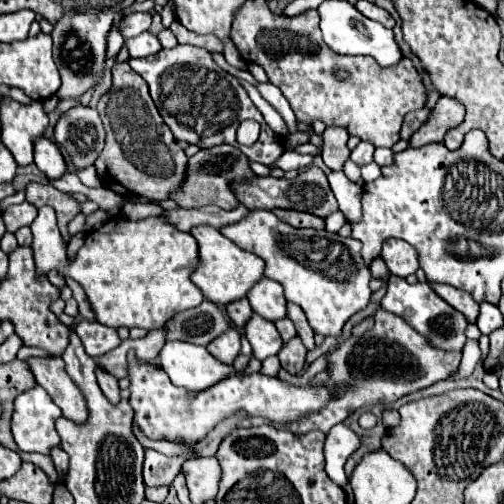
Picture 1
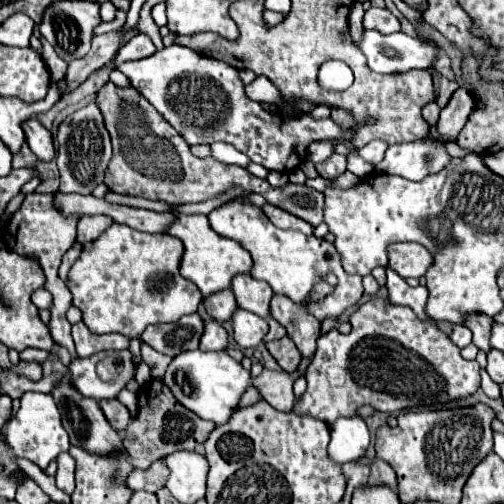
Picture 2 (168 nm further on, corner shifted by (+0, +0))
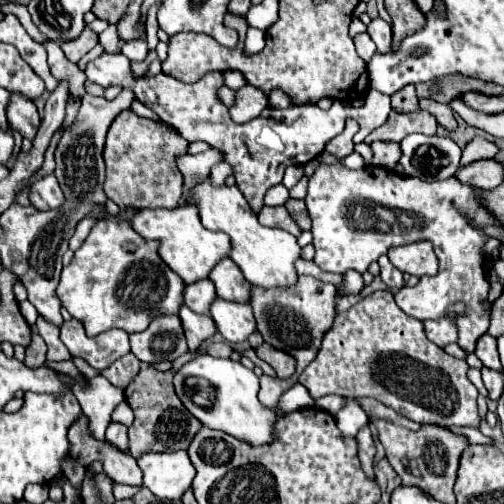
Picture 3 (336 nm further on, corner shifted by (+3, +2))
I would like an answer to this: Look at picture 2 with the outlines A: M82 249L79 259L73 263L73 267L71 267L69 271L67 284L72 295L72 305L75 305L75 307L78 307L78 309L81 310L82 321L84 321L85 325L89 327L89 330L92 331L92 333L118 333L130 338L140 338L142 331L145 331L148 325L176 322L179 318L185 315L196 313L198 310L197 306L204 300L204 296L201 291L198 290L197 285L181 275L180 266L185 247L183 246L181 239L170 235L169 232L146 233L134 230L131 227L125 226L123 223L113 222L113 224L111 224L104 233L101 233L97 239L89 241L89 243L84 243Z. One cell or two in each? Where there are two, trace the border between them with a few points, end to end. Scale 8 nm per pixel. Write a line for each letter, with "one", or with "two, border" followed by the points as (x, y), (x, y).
A: one

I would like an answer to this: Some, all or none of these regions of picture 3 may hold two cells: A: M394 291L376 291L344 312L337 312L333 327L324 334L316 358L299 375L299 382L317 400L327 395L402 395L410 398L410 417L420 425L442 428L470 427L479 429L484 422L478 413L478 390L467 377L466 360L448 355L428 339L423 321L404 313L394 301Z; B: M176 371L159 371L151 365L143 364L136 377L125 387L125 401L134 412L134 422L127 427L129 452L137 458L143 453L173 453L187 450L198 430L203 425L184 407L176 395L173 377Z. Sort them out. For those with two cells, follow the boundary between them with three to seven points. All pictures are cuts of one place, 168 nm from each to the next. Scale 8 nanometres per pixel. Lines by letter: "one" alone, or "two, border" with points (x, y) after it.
A: one
B: one

